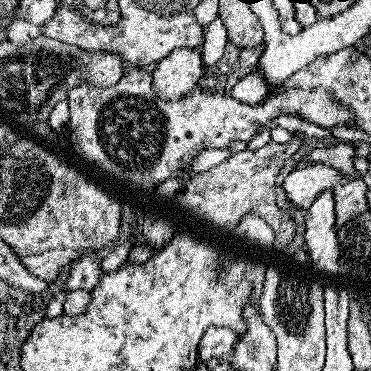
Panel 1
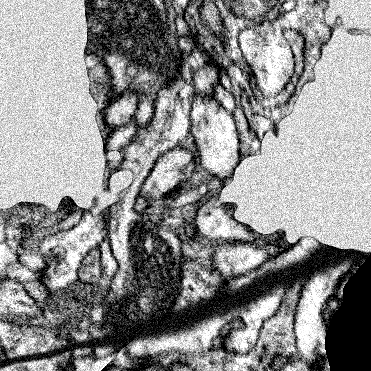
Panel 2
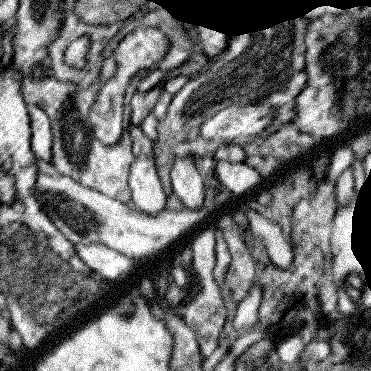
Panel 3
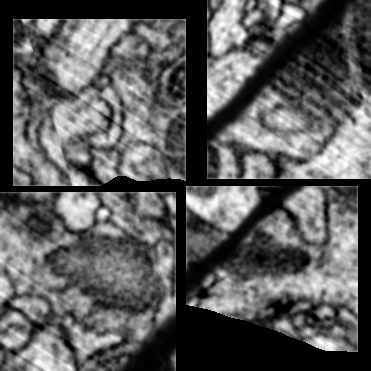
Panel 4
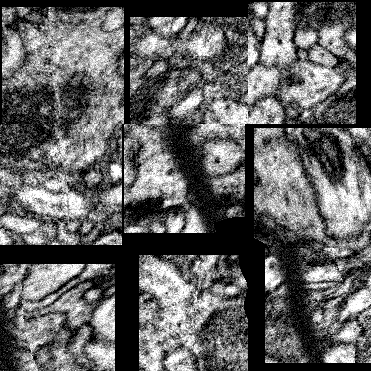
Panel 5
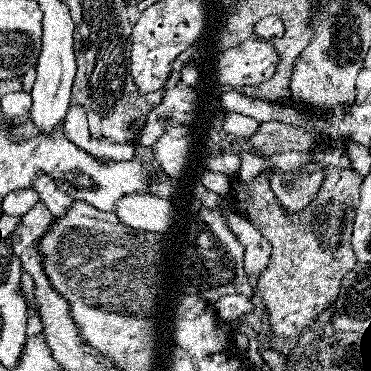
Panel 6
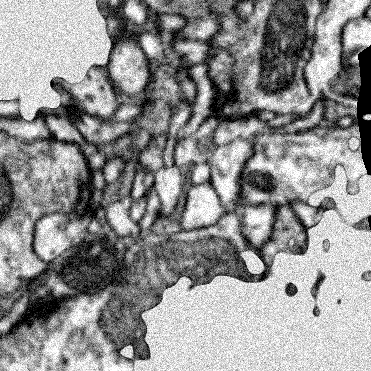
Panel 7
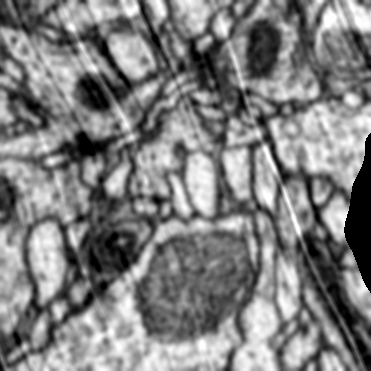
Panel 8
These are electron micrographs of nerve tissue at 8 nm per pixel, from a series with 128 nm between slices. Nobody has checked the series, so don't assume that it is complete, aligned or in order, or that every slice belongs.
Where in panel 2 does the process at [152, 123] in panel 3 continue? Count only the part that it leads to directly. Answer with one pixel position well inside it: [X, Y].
[208, 77]

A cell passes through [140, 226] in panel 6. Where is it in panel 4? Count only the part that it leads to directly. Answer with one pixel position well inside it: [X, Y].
[305, 200]

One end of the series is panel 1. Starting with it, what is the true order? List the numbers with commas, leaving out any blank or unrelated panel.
1, 8, 7, 6, 3, 2, 5, 4

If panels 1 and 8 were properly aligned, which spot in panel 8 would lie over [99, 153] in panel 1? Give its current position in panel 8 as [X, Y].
[69, 118]

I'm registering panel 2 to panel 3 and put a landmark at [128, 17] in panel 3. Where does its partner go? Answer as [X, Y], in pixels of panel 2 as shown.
[227, 2]

